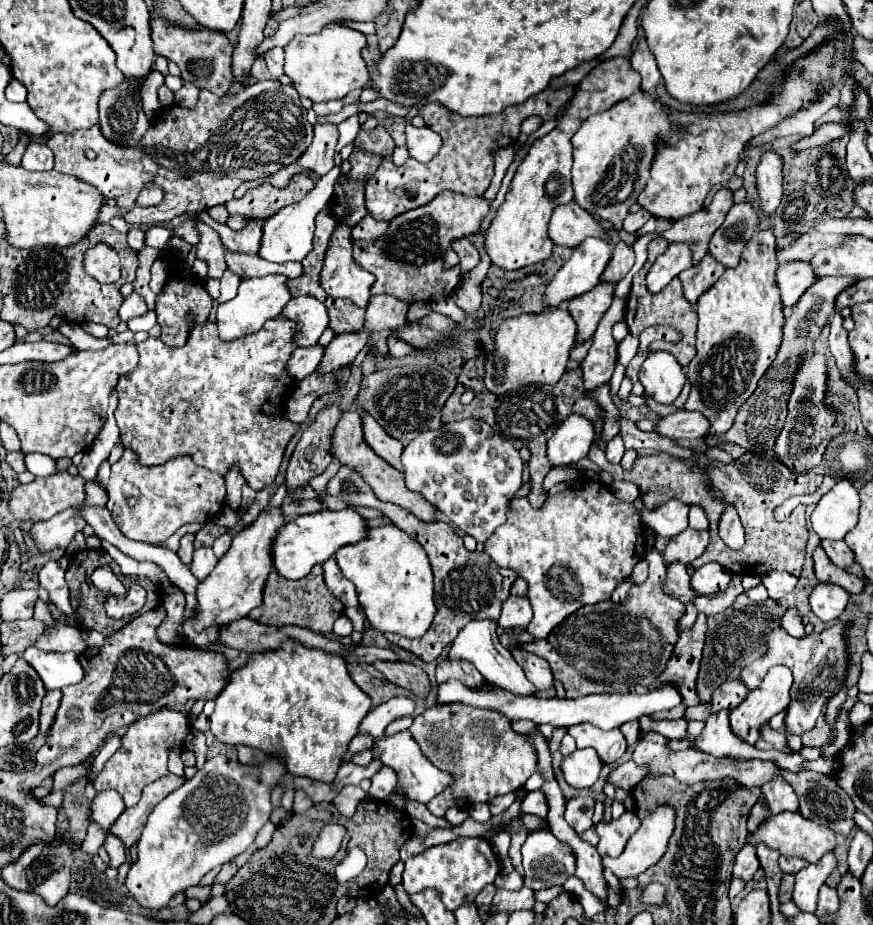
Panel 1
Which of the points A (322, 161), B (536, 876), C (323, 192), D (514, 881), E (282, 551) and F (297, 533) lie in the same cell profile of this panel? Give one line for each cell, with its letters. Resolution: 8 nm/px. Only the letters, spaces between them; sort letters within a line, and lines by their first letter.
A
B
C
D
E F

